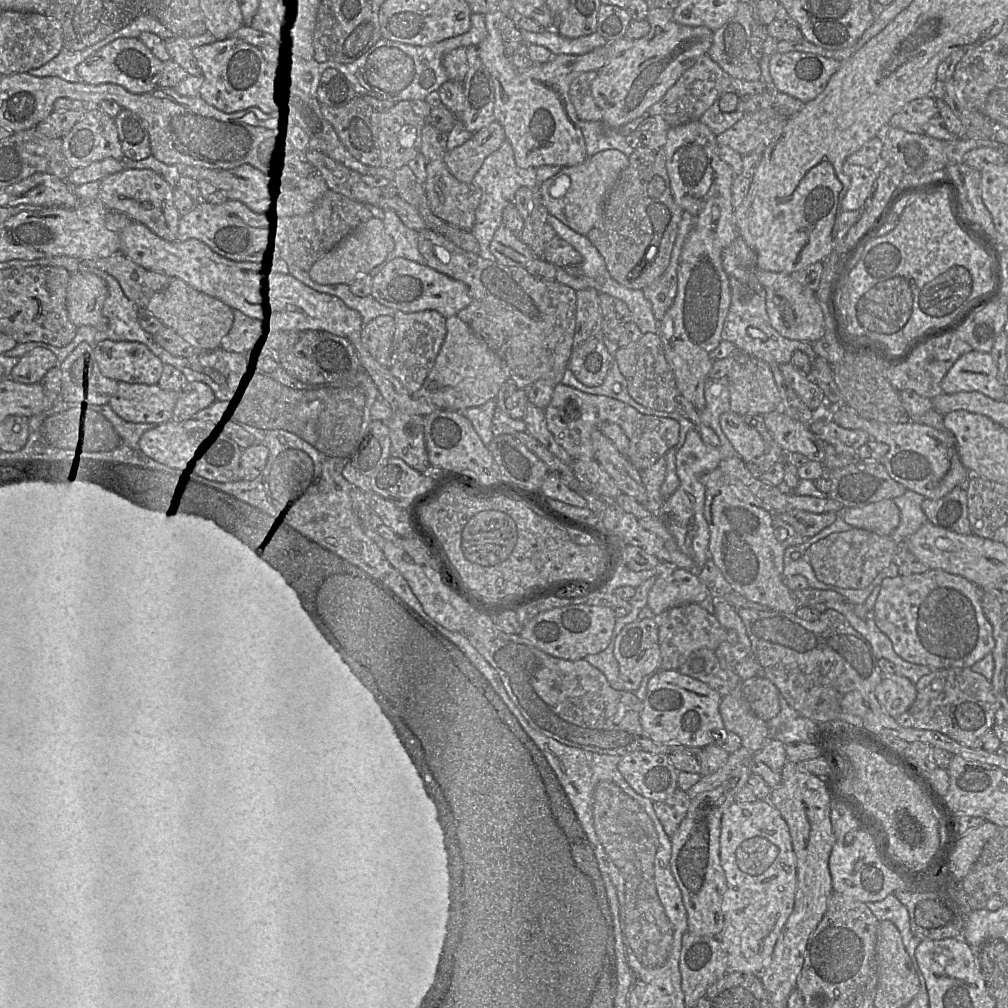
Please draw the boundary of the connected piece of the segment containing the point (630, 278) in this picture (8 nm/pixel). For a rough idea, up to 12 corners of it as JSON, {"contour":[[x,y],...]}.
{"contour":[[642,146],[586,236],[615,281],[669,266],[684,210]]}

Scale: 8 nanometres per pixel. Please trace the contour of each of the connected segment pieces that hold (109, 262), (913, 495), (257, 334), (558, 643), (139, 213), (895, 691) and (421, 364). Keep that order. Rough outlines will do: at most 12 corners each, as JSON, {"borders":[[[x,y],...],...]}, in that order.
{"borders":[[[121,252],[83,260],[114,277],[140,311],[172,277]],[[910,490],[893,499],[900,523],[890,536],[907,539],[928,522],[923,495]],[[230,310],[232,325],[220,347],[247,355],[264,332],[250,317]],[[570,604],[538,613],[520,636],[578,660],[608,646],[608,607]],[[151,169],[99,181],[110,210],[175,241],[174,187]],[[893,674],[875,690],[892,717],[908,711],[917,696],[916,684]],[[434,310],[396,311],[389,370],[410,393],[445,340]]]}

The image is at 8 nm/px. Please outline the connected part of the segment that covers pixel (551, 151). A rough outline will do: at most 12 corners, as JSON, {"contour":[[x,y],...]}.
{"contour":[[502,12],[485,15],[479,57],[494,115],[521,168],[587,159],[572,80],[607,44],[518,70]]}

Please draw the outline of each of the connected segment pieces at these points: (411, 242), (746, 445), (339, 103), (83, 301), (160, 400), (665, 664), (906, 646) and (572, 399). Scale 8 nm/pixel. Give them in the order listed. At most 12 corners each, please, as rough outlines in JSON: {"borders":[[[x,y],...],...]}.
{"borders":[[[391,210],[382,223],[394,242],[384,262],[404,258],[427,265],[418,249],[418,231]],[[732,411],[720,426],[744,462],[763,454],[760,433]],[[337,69],[321,77],[318,101],[342,108],[357,97]],[[70,274],[66,308],[76,326],[106,330],[106,284]],[[119,382],[107,406],[126,421],[173,419],[177,397]],[[688,603],[655,615],[660,669],[678,670],[692,652],[716,651],[727,630]],[[885,578],[873,619],[902,659],[970,668],[995,647],[980,588]],[[562,383],[544,410],[572,459],[594,459],[604,422],[629,440],[639,471],[675,446],[679,423]]]}

